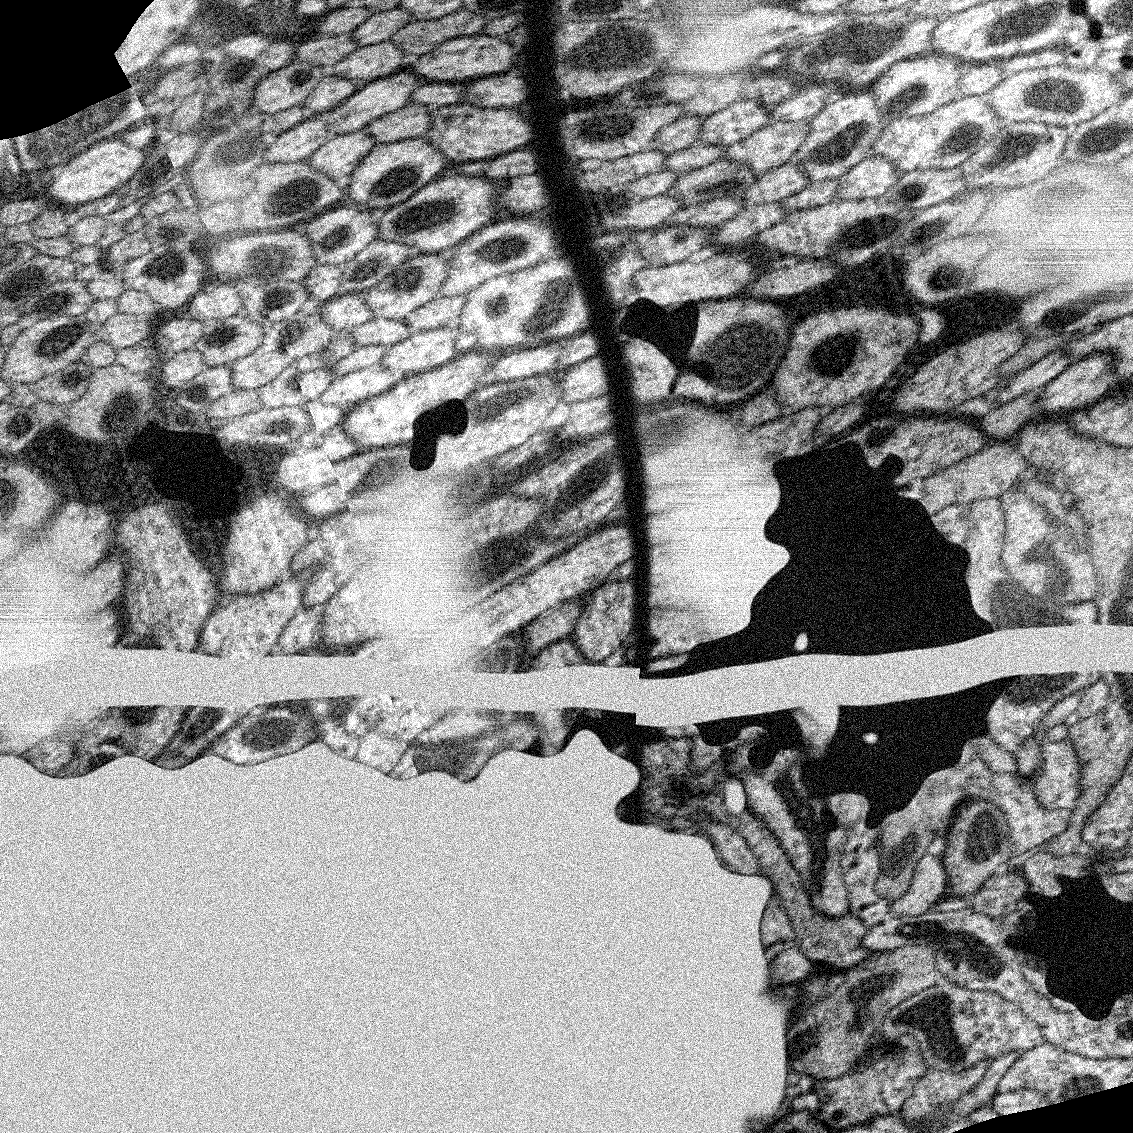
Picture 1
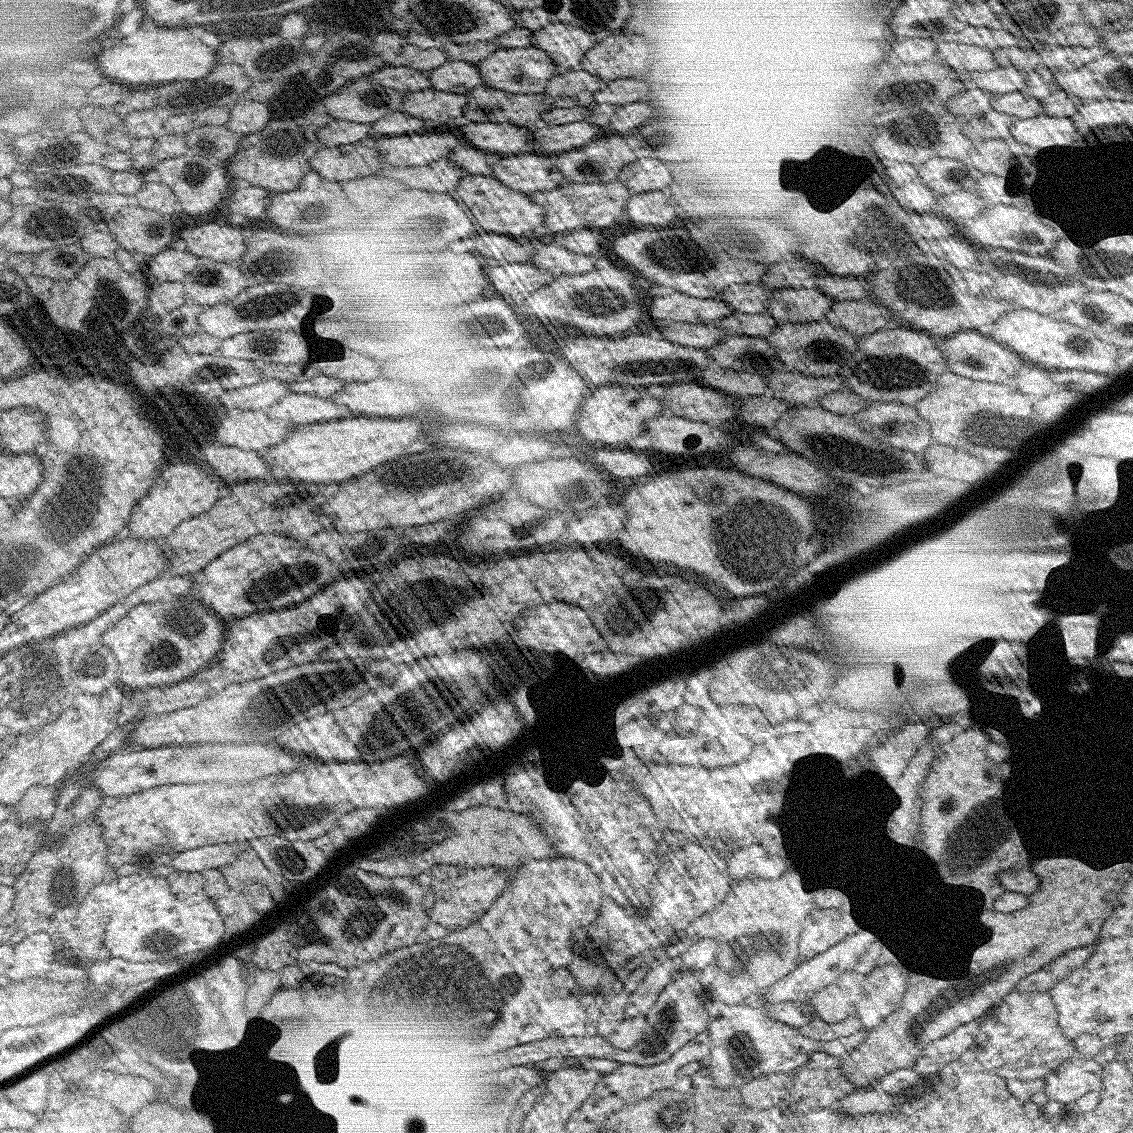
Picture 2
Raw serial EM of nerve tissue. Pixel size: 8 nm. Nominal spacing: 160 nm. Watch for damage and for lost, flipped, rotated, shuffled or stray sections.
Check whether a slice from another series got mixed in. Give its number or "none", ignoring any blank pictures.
none

